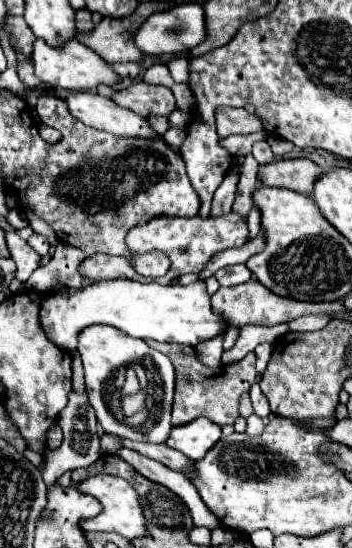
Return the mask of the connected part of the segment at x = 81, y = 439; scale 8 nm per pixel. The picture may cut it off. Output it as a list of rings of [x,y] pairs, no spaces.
[[[84,389],[82,393],[78,393],[78,391],[70,393],[68,405],[60,411],[56,423],[64,431],[64,441],[62,441],[62,445],[58,449],[46,451],[46,455],[44,455],[46,457],[44,459],[46,467],[44,467],[42,477],[44,477],[46,485],[54,483],[60,475],[64,475],[70,469],[80,469],[80,467],[92,465],[102,455],[100,437],[98,437],[98,431],[96,431],[96,413],[94,413],[94,409],[88,403],[88,389]]]

